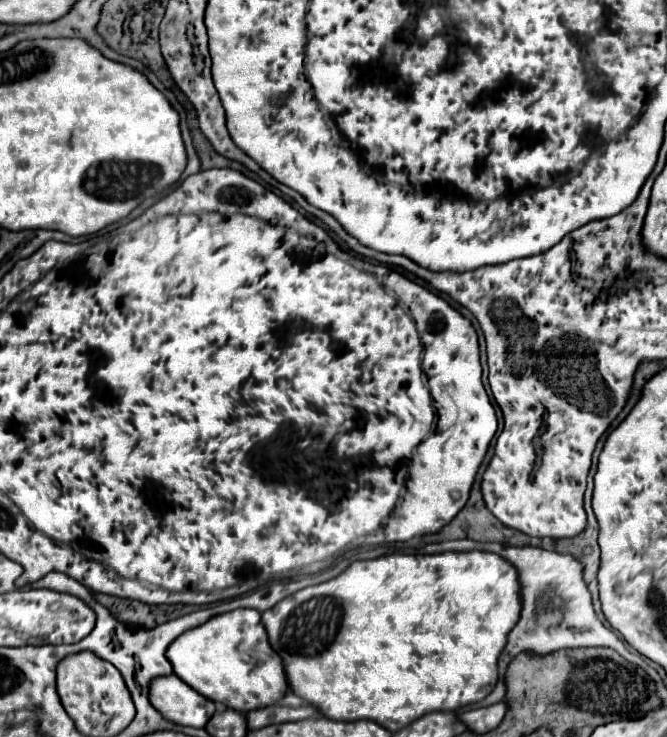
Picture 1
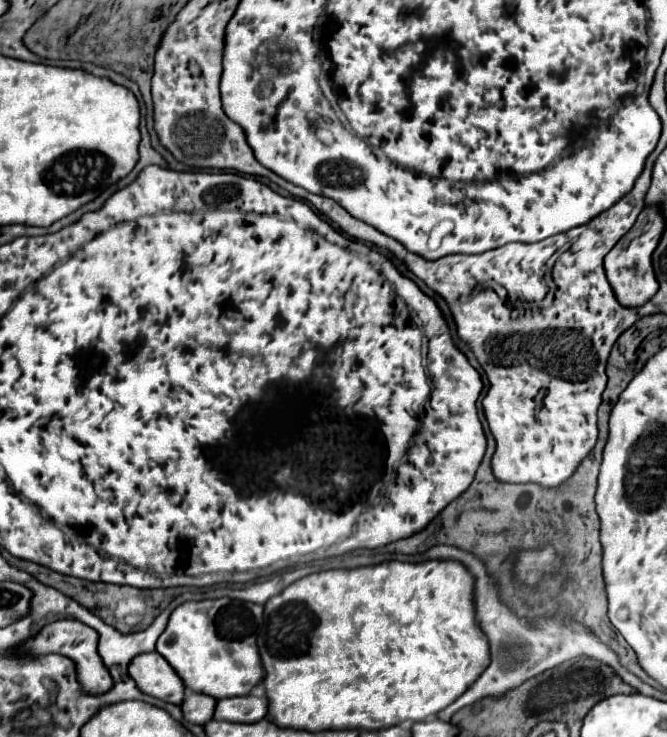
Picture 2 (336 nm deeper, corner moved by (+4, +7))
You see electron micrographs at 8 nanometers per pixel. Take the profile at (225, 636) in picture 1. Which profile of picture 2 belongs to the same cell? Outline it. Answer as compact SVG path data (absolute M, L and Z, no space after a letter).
M227 597L189 601L171 613L167 629L157 641L157 653L169 661L185 687L195 693L211 695L215 699L249 695L265 677L253 631L259 629L261 623L263 607L255 603Z

